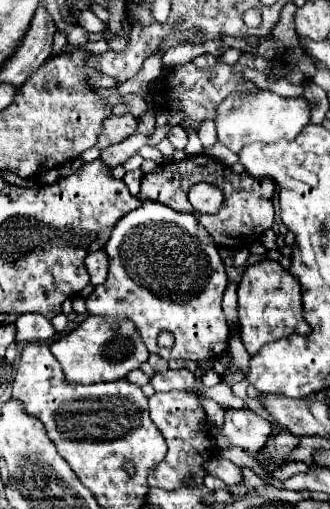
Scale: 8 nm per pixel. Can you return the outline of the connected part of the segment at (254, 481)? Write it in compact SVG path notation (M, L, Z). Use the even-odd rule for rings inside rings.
M242 467L242 475L244 476L244 482L242 482L243 486L246 487L260 487L260 486L269 486L269 483L259 477L256 473L254 473L251 469Z

